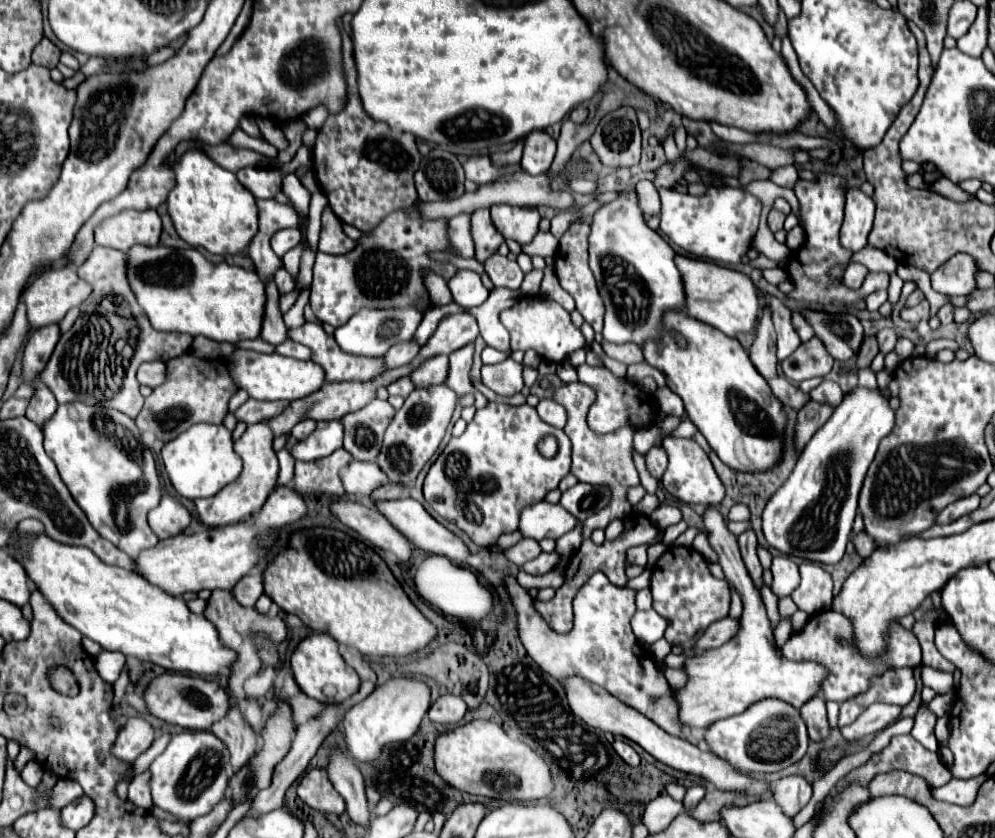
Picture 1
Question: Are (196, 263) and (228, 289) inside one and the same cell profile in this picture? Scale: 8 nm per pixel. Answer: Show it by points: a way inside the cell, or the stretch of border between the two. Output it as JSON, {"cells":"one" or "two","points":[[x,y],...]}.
{"cells":"one","points":[[211,282]]}

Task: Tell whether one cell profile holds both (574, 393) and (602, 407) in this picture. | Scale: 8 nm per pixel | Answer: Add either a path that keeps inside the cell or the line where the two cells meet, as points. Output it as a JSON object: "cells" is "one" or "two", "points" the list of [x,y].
{"cells":"two","points":[[579,381],[596,392],[595,401],[589,408],[586,417],[588,427],[595,434],[609,434],[626,427],[632,427],[634,430]]}

